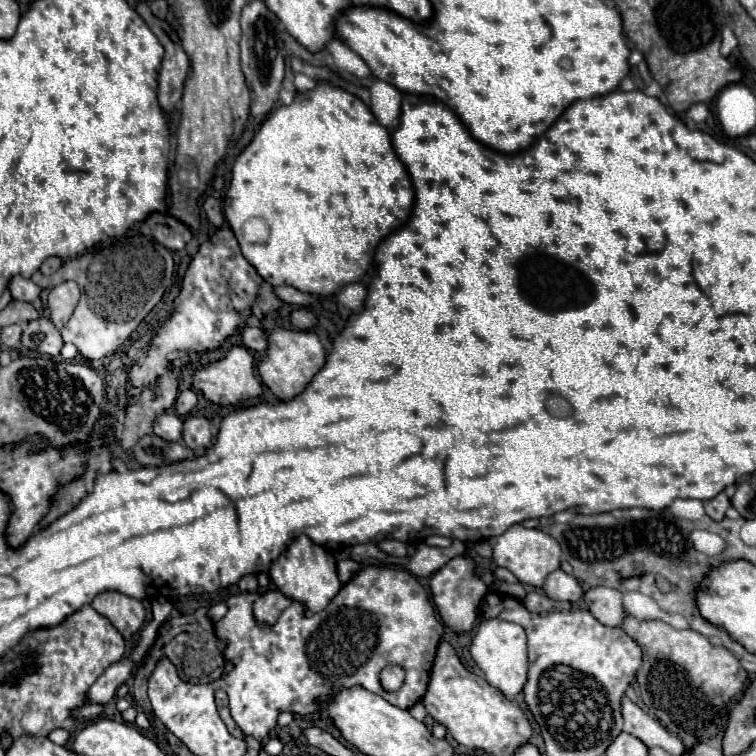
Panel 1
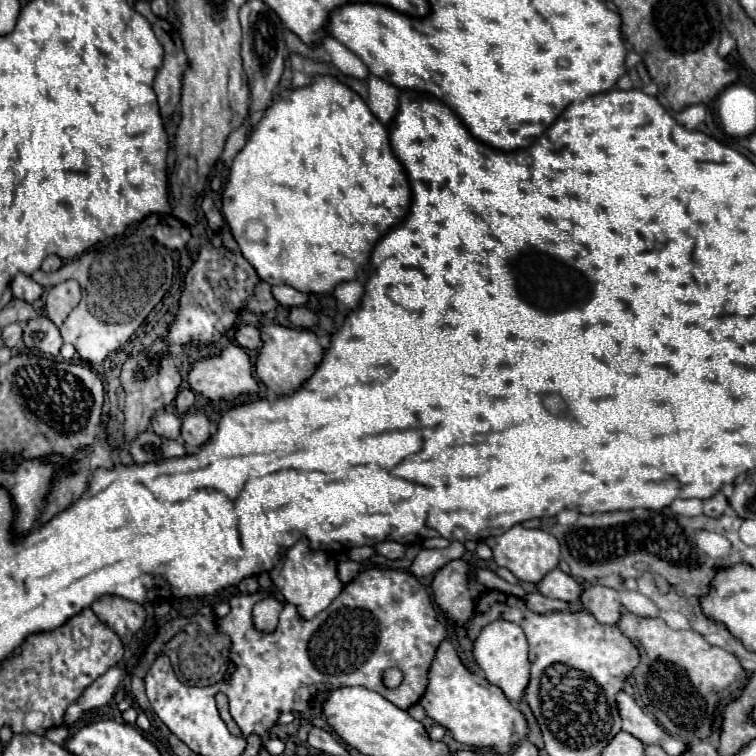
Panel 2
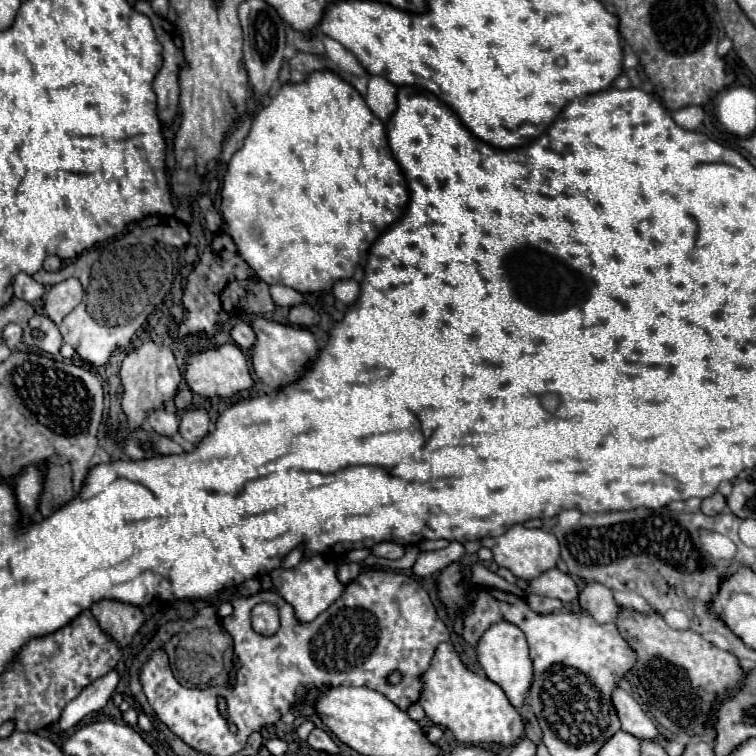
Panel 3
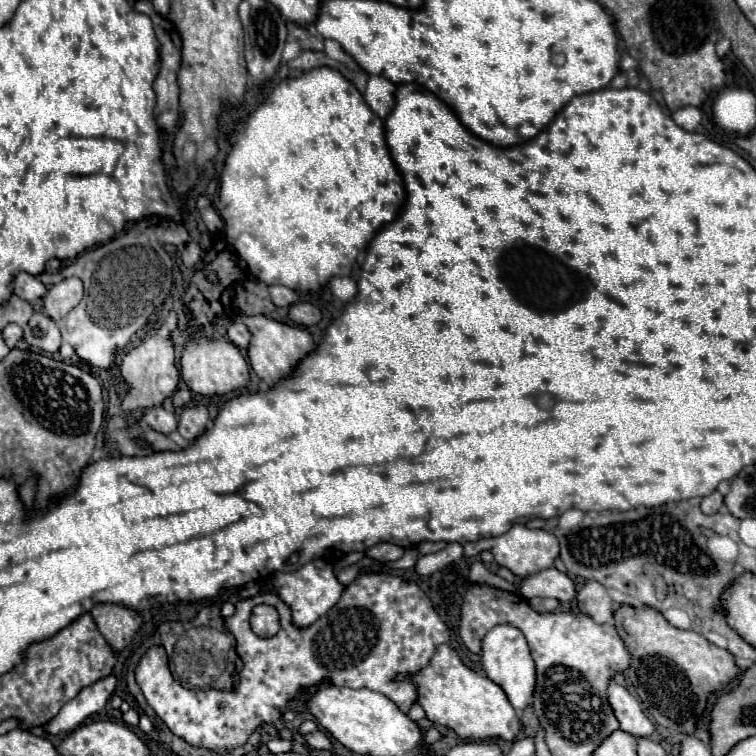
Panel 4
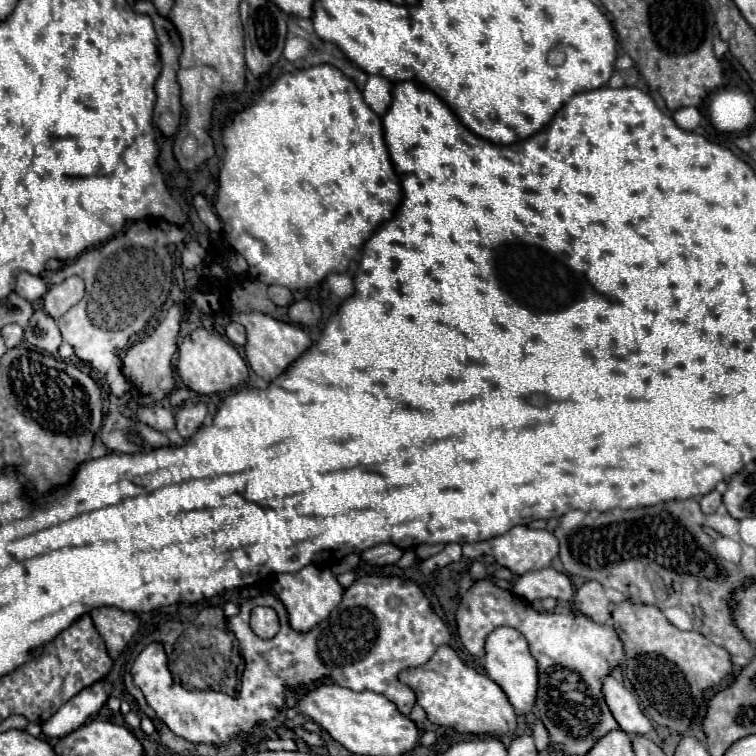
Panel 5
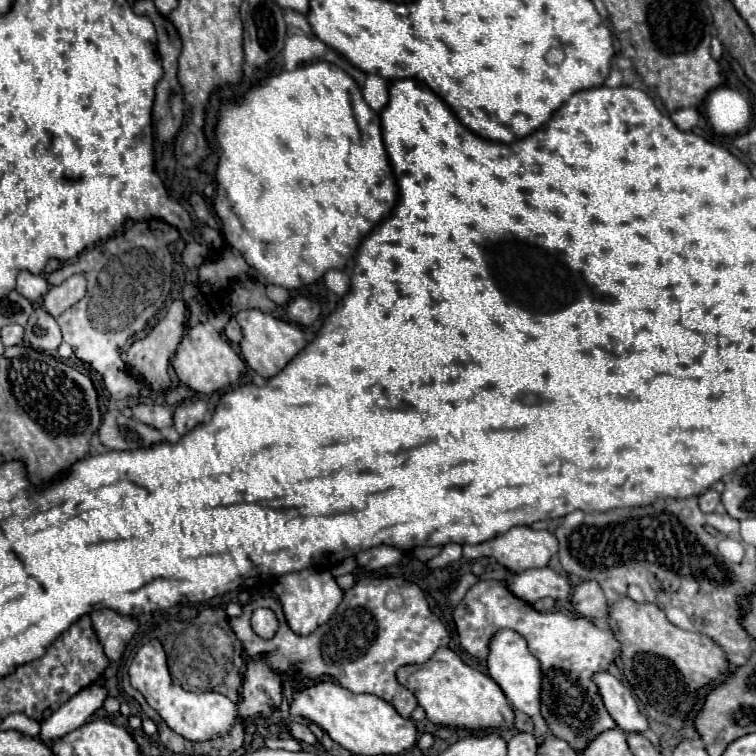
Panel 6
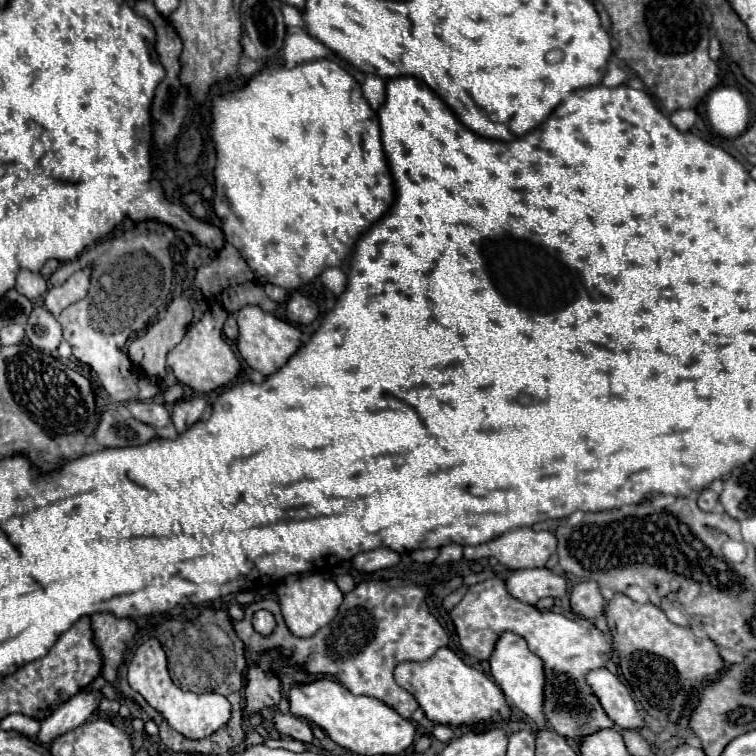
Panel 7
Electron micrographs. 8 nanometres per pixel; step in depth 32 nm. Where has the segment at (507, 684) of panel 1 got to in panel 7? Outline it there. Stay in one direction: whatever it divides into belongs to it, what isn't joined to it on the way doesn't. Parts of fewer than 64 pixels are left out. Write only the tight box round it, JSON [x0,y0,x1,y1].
[490,632,546,730]

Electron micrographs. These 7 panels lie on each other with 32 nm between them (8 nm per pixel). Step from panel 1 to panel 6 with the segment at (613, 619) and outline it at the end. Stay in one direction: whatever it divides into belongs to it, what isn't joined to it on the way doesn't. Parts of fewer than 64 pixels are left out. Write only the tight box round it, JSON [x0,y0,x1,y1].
[572,580,610,620]

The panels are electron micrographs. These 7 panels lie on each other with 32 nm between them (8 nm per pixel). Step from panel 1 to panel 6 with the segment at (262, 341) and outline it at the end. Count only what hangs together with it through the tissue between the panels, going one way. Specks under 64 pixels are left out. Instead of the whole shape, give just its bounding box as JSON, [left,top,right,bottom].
[224,318,242,344]

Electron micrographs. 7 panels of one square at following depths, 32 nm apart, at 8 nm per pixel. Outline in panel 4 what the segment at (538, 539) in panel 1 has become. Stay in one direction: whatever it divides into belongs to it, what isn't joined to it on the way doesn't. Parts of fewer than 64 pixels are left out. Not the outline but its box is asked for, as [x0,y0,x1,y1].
[466,524,558,578]

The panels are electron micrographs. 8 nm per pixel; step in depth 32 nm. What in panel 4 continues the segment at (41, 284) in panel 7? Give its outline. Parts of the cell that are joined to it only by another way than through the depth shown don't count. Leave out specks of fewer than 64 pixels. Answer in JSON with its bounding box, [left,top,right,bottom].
[14,272,46,302]

